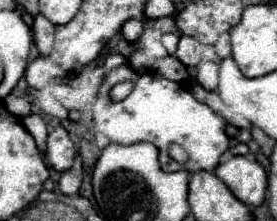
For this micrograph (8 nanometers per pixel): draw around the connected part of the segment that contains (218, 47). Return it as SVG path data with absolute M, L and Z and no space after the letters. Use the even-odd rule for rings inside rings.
M221 33L221 37L215 43L215 51L221 59L231 57L231 43L229 43L229 33Z

